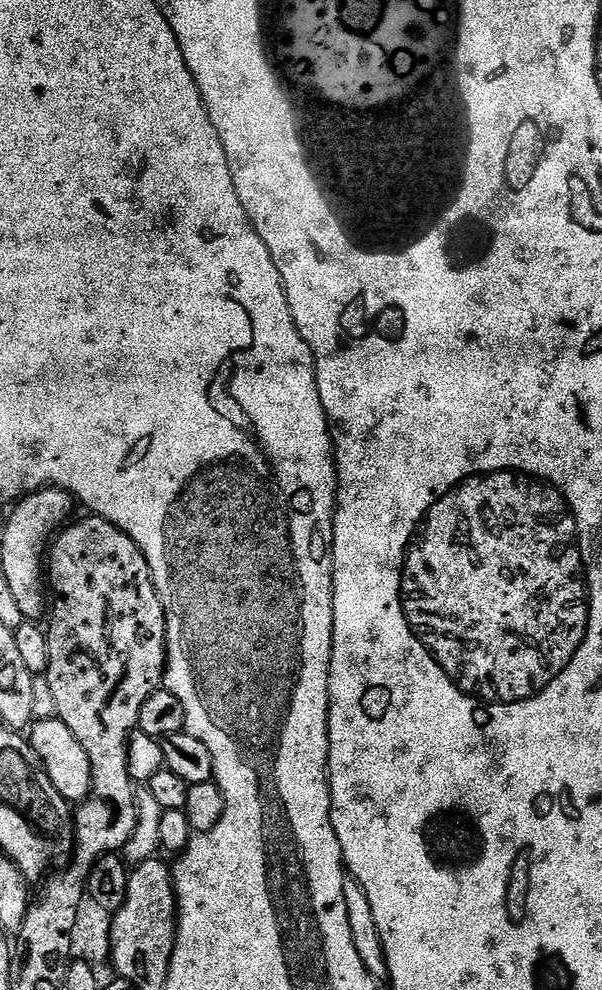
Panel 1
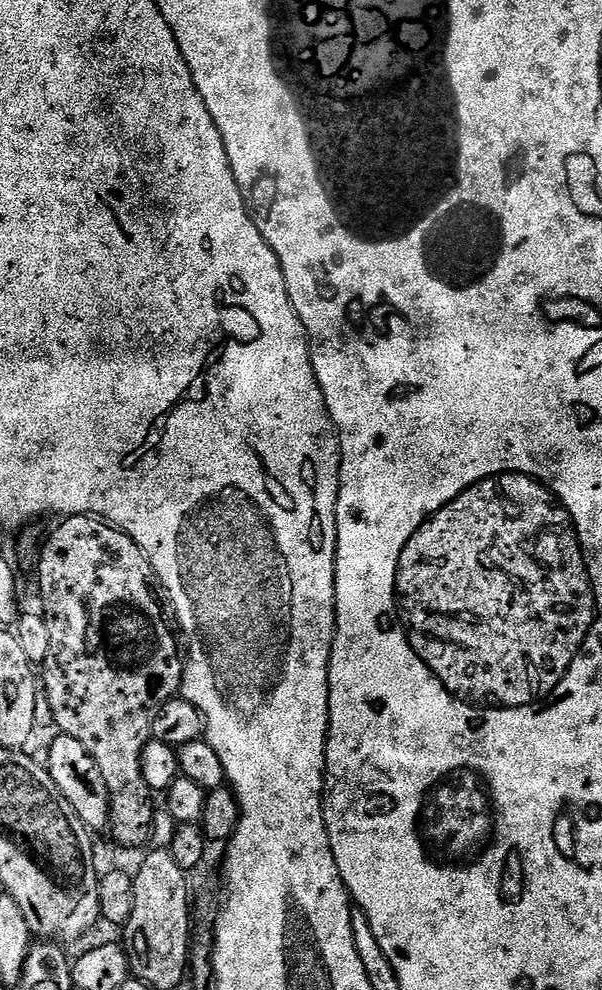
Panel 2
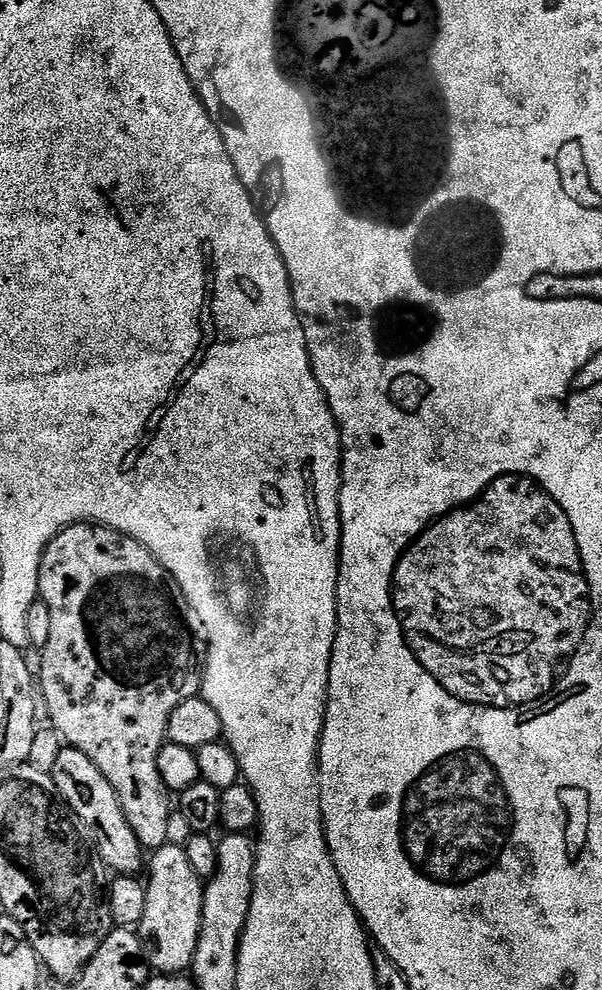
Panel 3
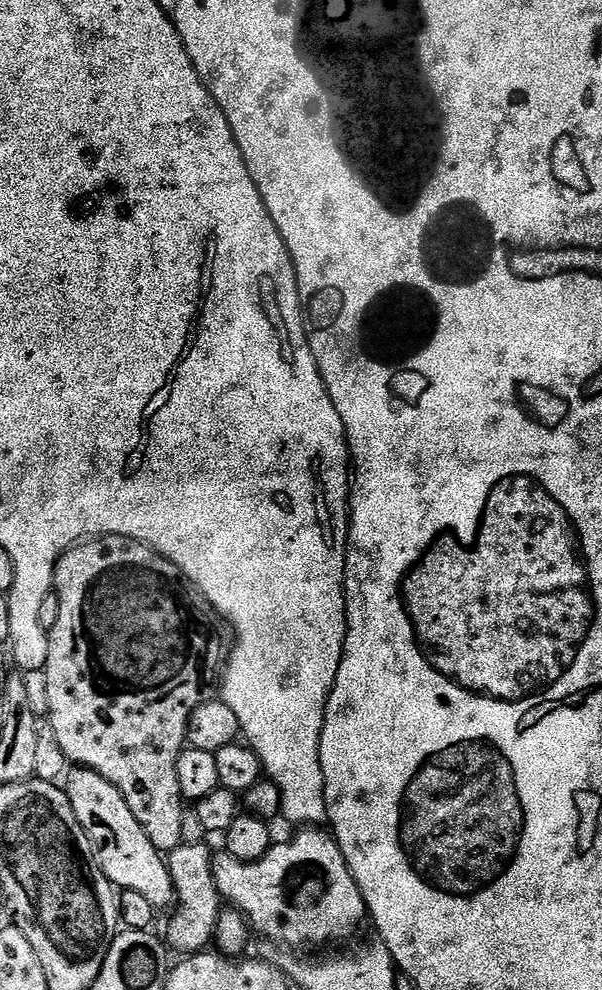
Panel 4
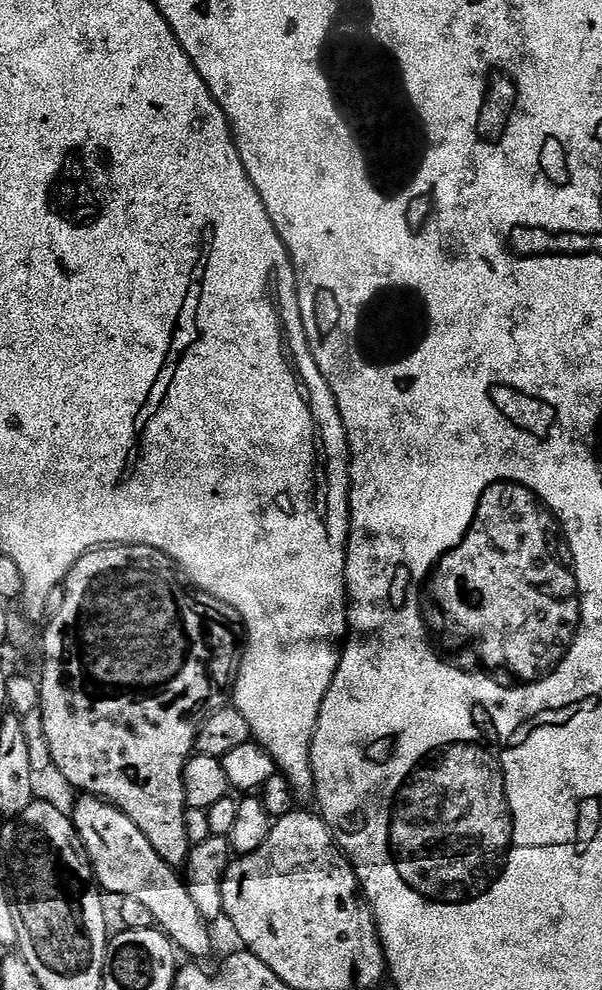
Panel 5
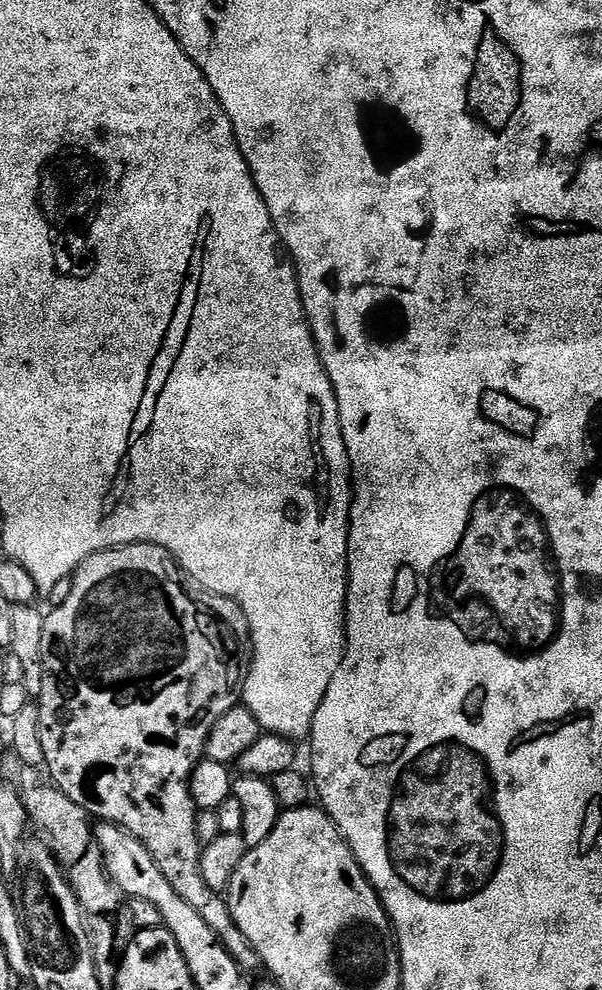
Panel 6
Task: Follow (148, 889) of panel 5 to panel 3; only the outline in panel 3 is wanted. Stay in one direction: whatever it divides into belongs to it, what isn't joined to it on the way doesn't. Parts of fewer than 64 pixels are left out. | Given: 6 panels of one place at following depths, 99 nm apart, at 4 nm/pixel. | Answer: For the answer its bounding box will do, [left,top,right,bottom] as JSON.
[50,746,142,873]

